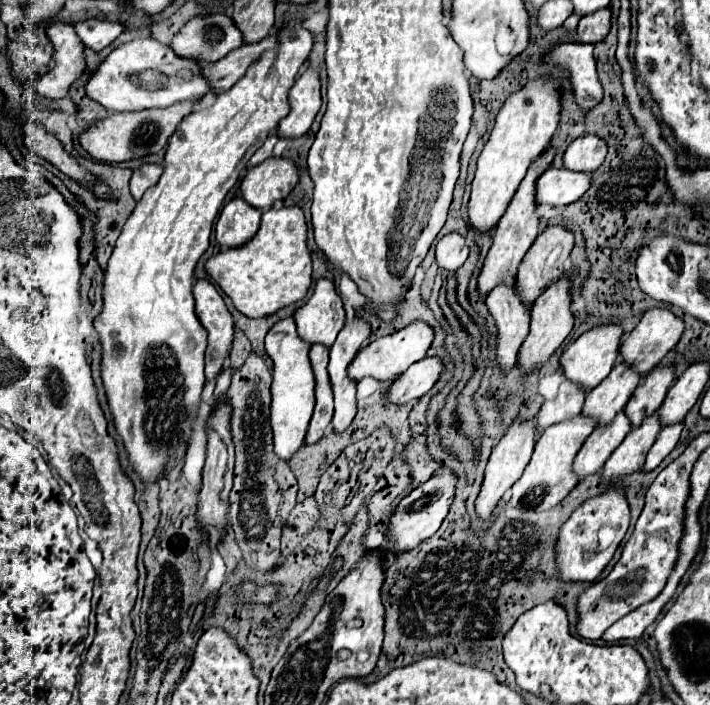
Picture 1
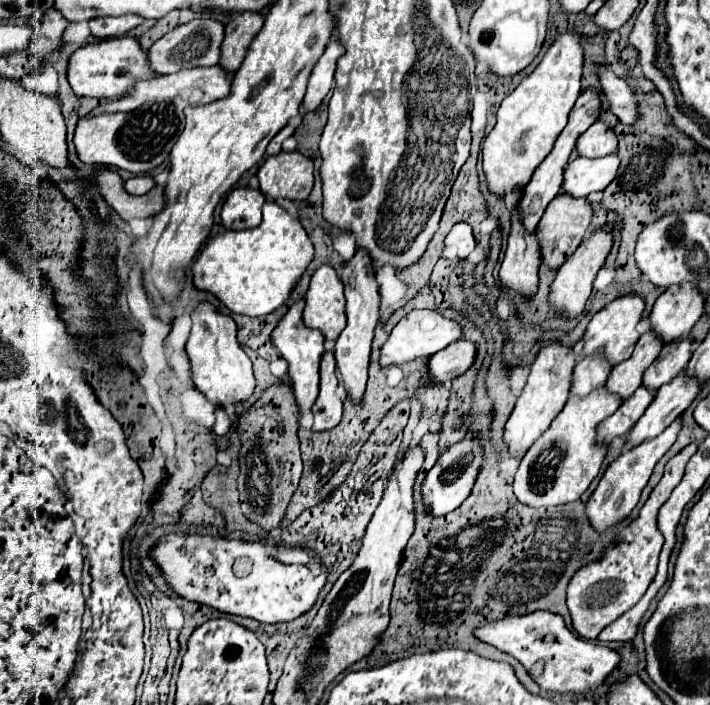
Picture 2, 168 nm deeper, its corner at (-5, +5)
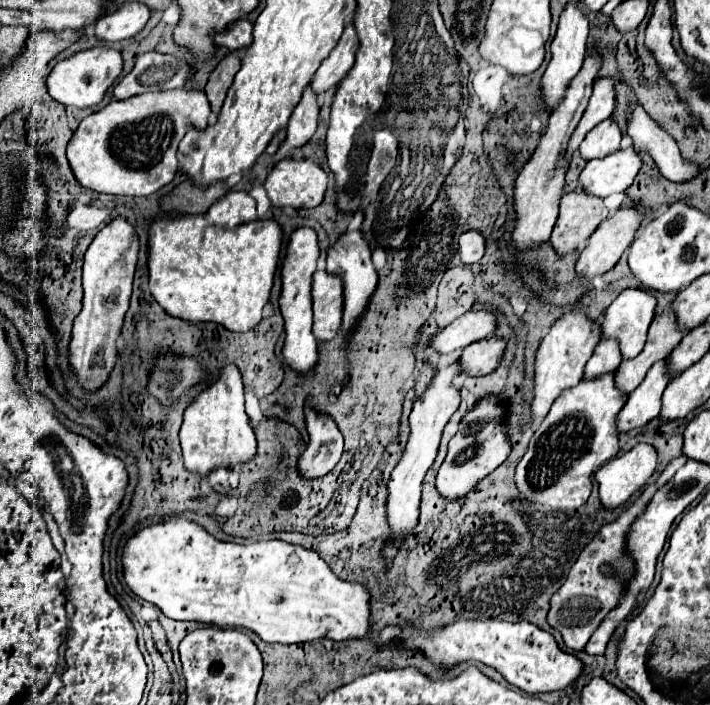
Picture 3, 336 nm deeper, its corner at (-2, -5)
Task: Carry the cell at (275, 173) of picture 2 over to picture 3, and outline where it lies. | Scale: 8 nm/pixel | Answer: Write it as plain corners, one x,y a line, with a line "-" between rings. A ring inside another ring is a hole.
283,159
263,185
275,207
317,207
327,191
327,173
311,159

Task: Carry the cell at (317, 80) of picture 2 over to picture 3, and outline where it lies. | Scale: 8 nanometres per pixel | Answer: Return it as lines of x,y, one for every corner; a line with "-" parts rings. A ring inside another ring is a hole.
349,23
337,43
337,47
329,53
329,57
321,63
319,71
315,73
315,79
311,81
311,87
315,91
327,91
329,87
337,85
353,67
355,63
355,53
359,49
359,37
355,31
355,25

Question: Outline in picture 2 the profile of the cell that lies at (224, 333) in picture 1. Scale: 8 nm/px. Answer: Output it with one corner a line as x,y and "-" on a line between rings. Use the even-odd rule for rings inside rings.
202,301
192,311
192,333
186,343
186,353
192,365
192,381
194,385
210,399
214,405
224,405
226,401
238,403
252,395
254,377
252,377
252,361
242,351
238,343
238,325
230,315
220,313
212,303

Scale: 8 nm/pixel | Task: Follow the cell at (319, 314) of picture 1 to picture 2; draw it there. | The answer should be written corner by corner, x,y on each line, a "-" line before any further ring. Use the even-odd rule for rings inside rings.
322,265
320,269
316,269
316,273
310,279
310,289
306,293
306,307
304,307
304,323
310,329
318,329
326,337
328,345
332,345
342,333
342,329
346,327
344,285
330,265

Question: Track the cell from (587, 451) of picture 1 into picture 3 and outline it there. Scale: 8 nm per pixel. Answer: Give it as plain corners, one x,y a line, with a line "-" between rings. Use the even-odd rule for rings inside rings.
667,359
657,361
649,369
643,383
629,395
629,401
625,403
623,411
619,413
617,429
621,433
631,431
631,429
643,427
651,419
655,419
661,411
661,395
671,379
673,377
671,377
671,371
667,367

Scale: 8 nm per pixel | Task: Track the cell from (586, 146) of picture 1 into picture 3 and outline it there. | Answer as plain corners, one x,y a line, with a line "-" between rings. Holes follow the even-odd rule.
609,117
587,133
583,143
579,145
579,153
587,161
599,159
603,155
609,155
611,151
617,151
619,143
621,143
621,137
623,135
621,135
621,129
619,129
617,121

